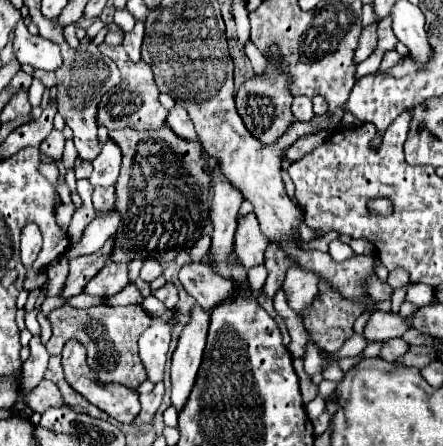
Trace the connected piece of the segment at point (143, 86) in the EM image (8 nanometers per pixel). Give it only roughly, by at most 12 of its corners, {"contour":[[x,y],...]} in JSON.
{"contour":[[100,44],[122,82],[98,104],[108,130],[162,126],[152,68]]}

